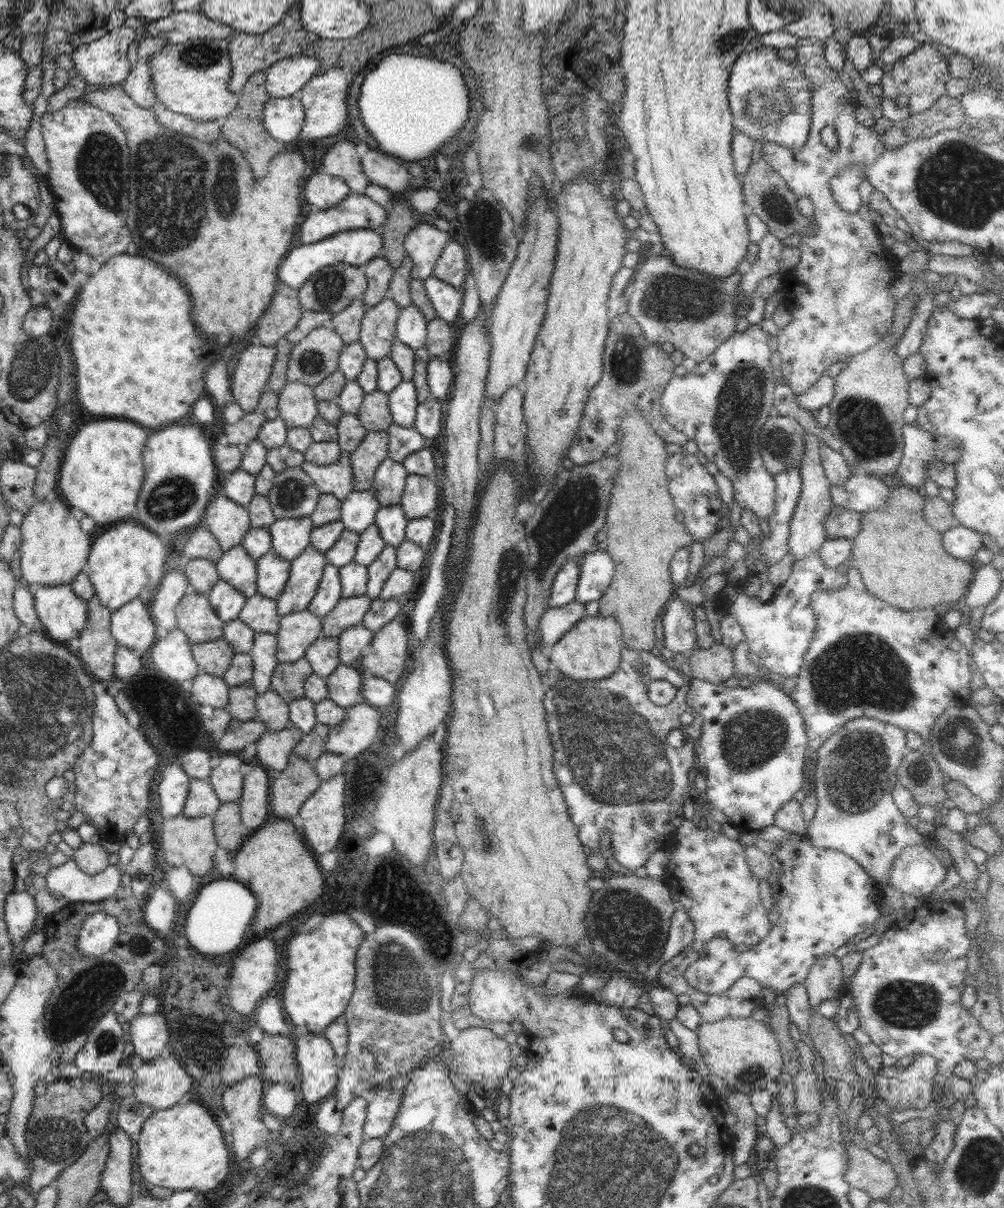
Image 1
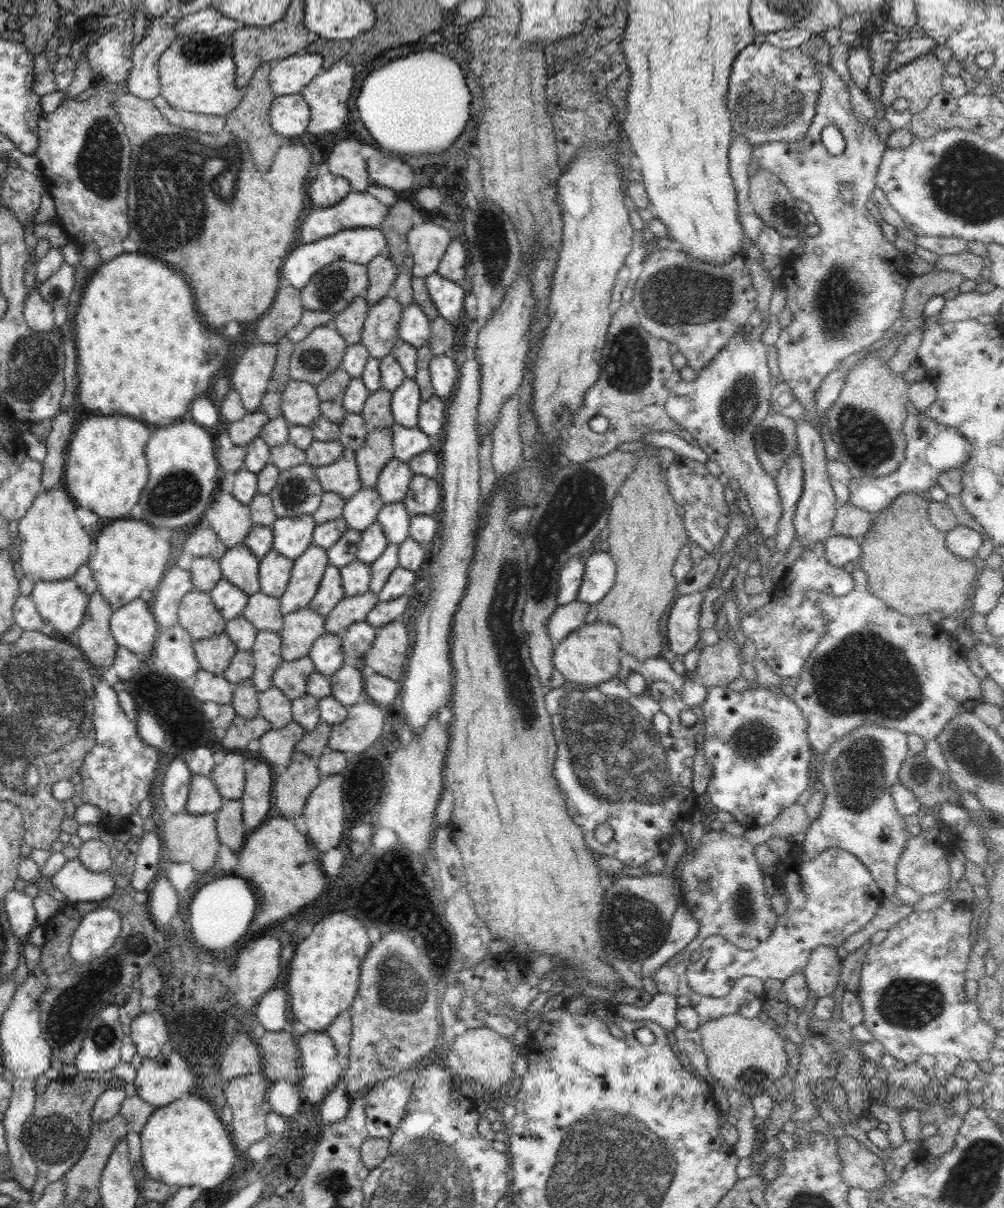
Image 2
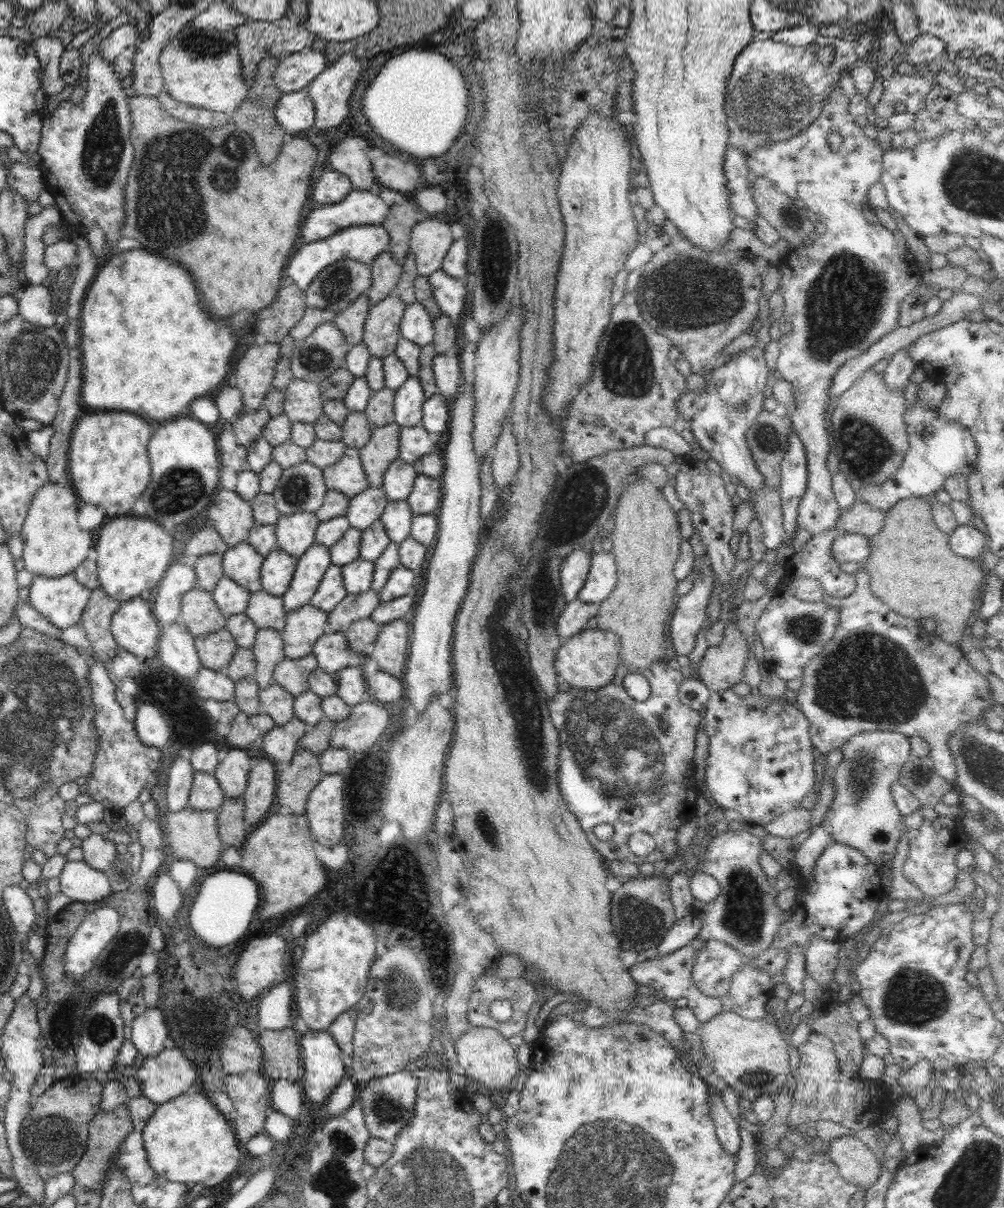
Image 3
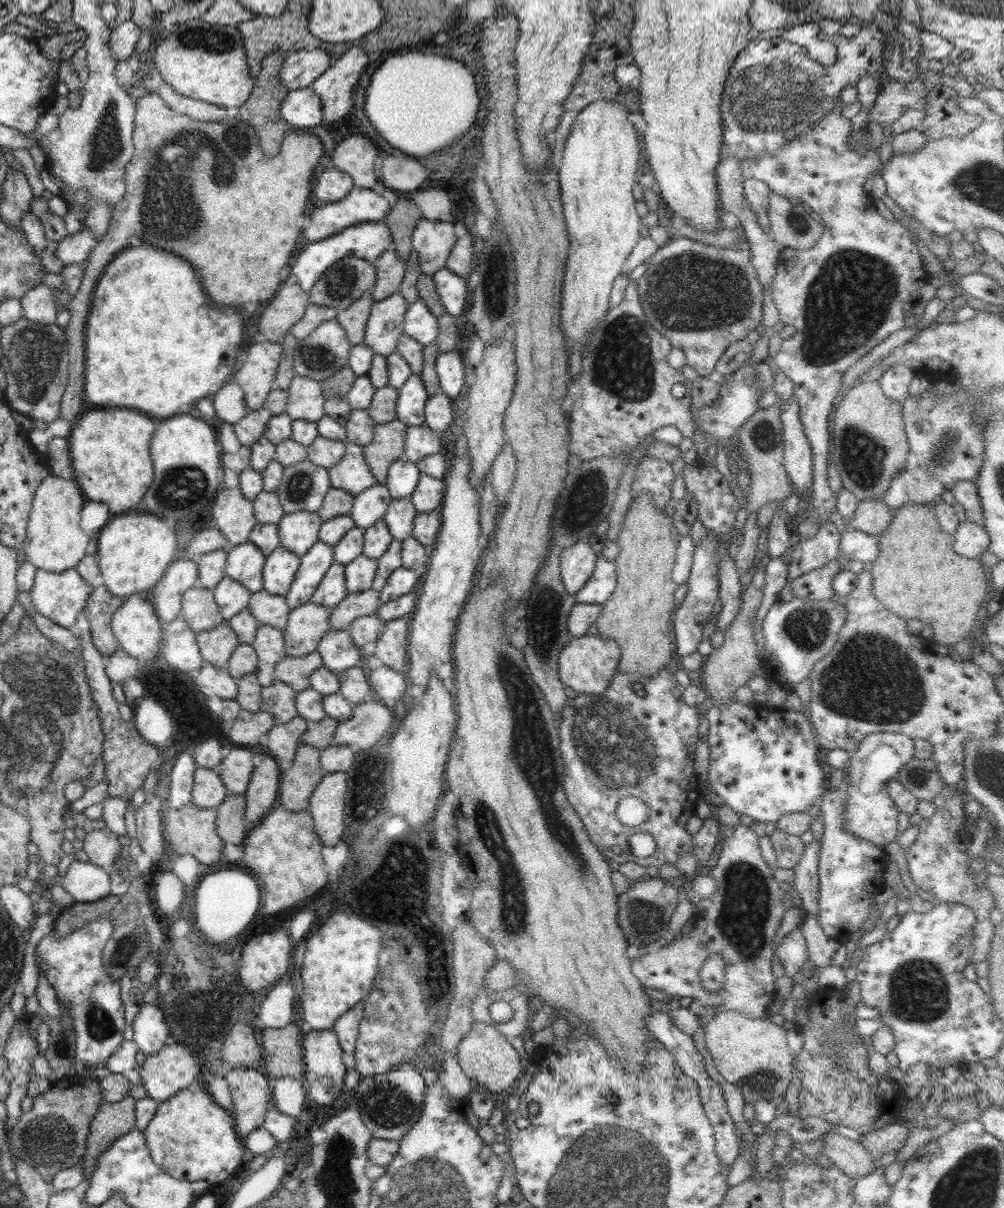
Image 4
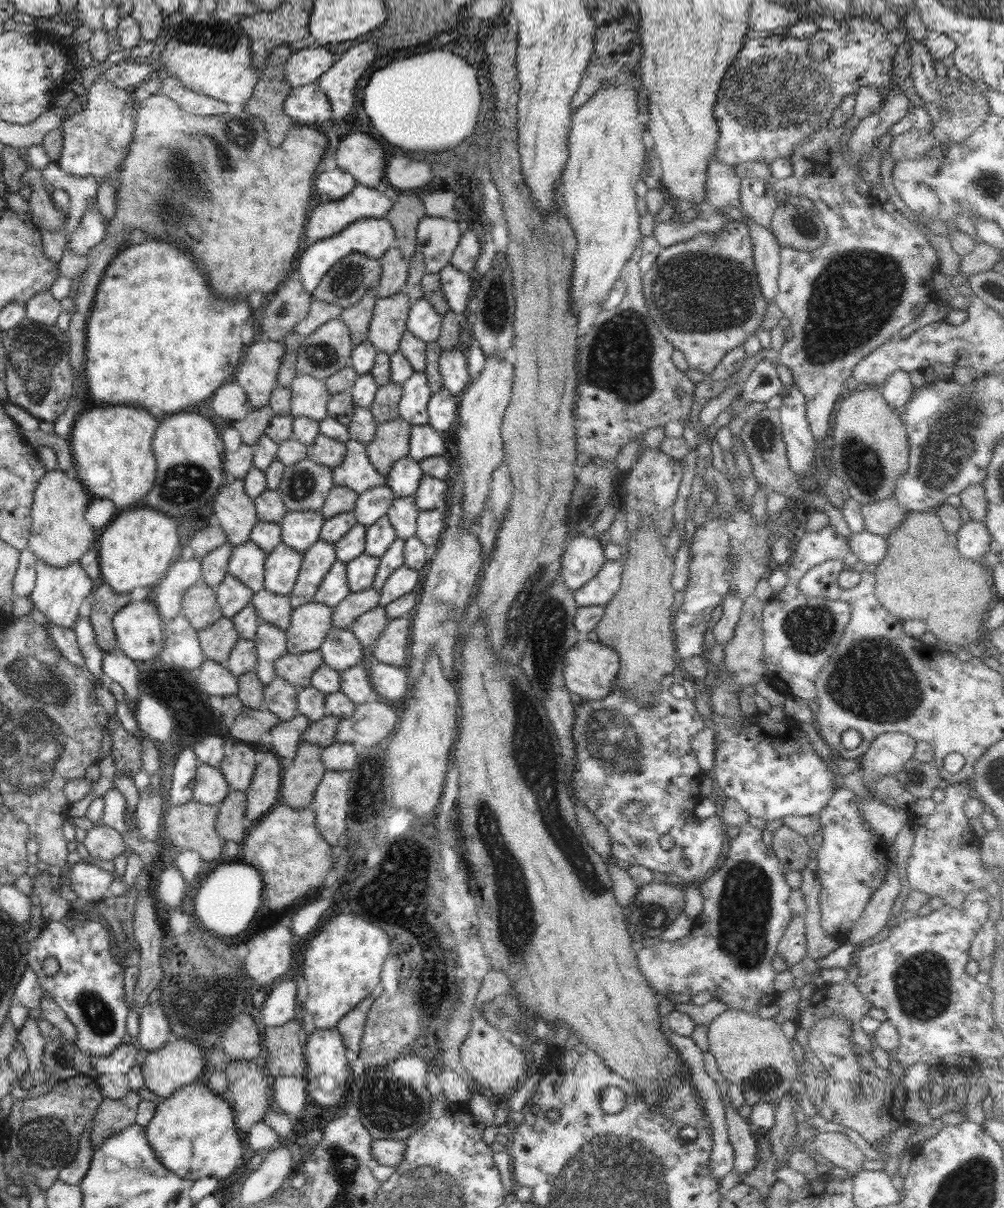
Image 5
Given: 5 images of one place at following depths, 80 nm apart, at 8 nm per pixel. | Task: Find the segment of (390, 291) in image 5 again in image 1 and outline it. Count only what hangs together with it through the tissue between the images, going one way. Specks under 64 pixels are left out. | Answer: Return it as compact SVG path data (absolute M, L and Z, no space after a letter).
M381 255L369 260L362 269L367 278L367 290L361 298L365 306L372 308L388 295L394 268Z

